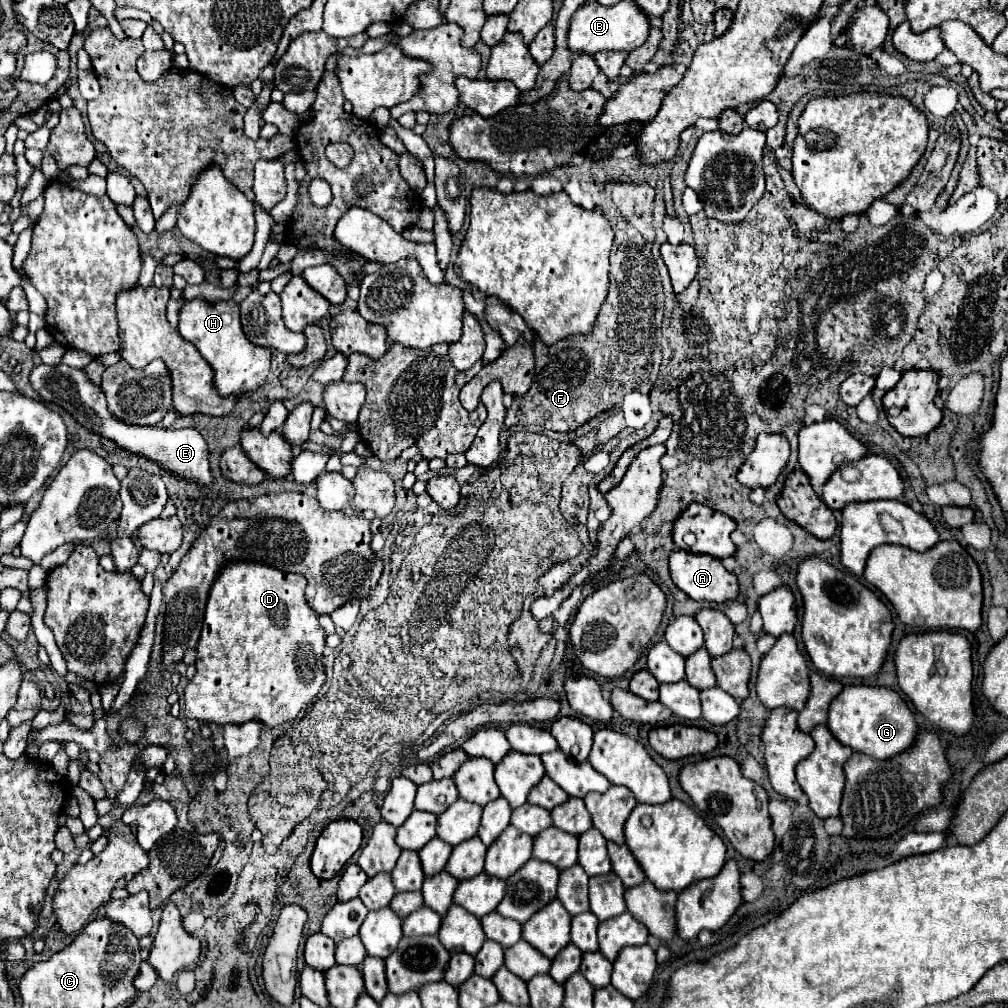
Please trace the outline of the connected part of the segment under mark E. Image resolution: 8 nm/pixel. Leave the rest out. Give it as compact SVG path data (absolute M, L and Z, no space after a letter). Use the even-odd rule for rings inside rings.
M38 364L30 374L30 382L32 382L34 390L46 402L54 402L54 404L62 406L84 428L112 440L122 450L126 450L130 454L136 454L136 456L144 456L146 460L150 460L154 464L158 464L160 468L172 472L174 476L178 476L184 482L198 484L198 486L212 486L214 484L214 476L212 476L212 468L210 468L210 460L208 460L208 454L210 454L208 444L206 444L206 440L202 438L202 434L196 428L172 430L172 428L164 428L164 426L124 424L122 420L112 416L112 412L108 410L104 390L100 386L96 386L86 376L84 370L70 368L66 364L58 364L58 366Z

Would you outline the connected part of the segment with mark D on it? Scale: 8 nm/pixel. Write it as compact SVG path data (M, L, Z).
M228 560L228 564L224 564L224 568L220 568L220 572L218 572L218 576L216 576L216 580L210 588L210 596L208 596L208 602L206 602L206 616L204 616L202 636L200 636L198 646L196 646L196 674L184 690L184 714L186 714L186 718L206 720L206 722L214 722L214 724L220 724L220 726L244 724L248 720L260 720L266 726L280 726L284 722L294 720L298 716L298 712L312 702L312 698L320 692L320 686L326 680L324 664L322 664L326 634L318 624L316 612L308 606L308 602L304 598L304 588L306 588L306 580L304 580L302 574L286 574L282 570L276 570L276 568L264 566L264 564L256 564L256 562Z

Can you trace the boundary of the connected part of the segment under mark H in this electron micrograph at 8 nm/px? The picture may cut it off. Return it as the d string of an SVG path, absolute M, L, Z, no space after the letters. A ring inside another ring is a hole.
M190 300L180 310L180 326L178 332L184 340L192 342L204 360L214 370L214 386L222 396L242 396L244 392L256 390L256 386L264 384L266 374L270 370L270 348L252 344L240 324L240 310L234 300L206 302L206 300Z

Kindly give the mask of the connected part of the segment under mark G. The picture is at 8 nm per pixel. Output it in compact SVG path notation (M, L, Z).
M844 686L830 706L828 728L844 746L876 760L888 760L910 750L918 736L918 724L906 702L898 692L884 686Z

